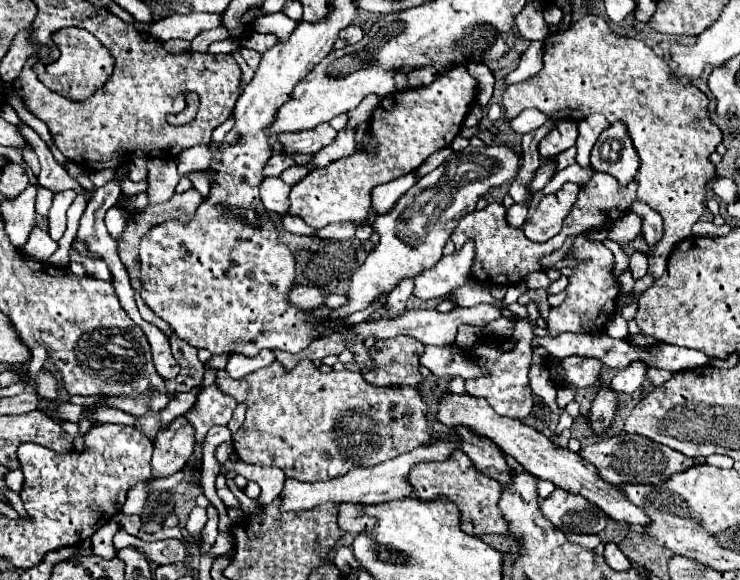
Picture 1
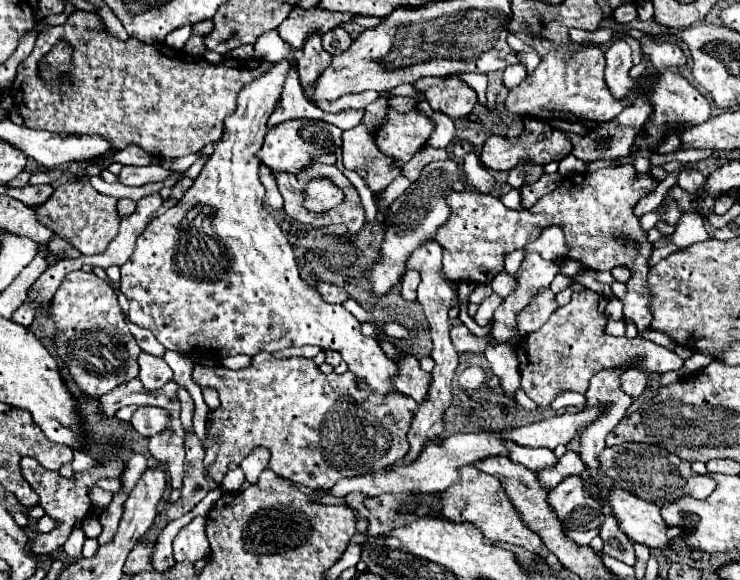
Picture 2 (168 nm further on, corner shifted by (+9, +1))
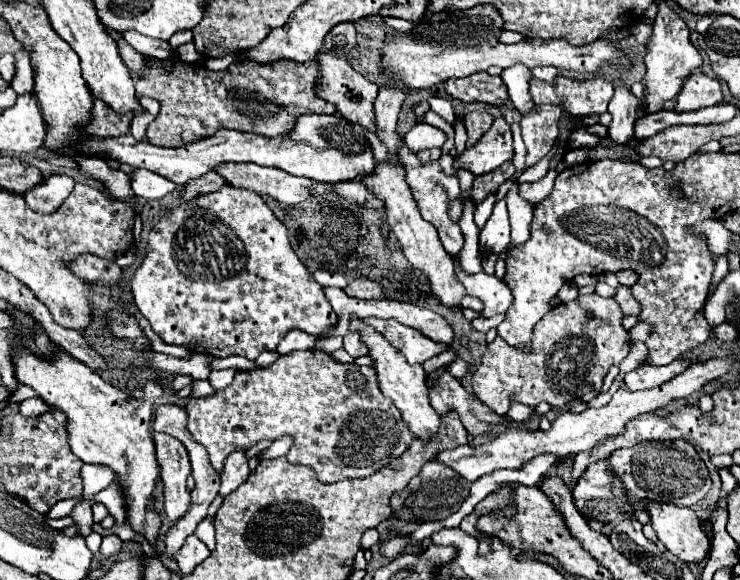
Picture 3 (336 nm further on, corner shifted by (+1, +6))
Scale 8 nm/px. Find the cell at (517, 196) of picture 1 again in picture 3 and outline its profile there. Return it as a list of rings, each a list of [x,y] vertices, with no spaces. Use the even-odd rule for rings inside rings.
[[[542,104],[522,118],[522,138],[526,144],[526,164],[534,166],[542,160],[558,138],[558,118],[562,116],[560,106]]]

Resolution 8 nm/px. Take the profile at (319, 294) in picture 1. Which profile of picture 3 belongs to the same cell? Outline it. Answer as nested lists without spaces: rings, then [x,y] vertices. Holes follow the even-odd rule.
[[[352,280],[344,290],[348,296],[354,296],[354,298],[368,298],[368,300],[386,298],[382,284],[378,284],[374,280]]]

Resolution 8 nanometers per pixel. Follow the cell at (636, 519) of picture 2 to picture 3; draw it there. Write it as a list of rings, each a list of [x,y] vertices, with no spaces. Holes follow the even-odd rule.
[[[648,504],[652,526],[658,540],[682,562],[702,562],[710,552],[710,540],[704,536],[702,522],[692,508],[674,504]]]

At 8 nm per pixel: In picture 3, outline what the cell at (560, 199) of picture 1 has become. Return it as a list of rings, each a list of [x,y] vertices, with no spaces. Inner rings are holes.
[[[550,170],[544,178],[540,178],[538,182],[530,182],[530,184],[520,184],[518,190],[520,190],[520,196],[530,202],[530,204],[538,204],[542,202],[546,196],[550,196],[552,192],[552,186],[554,186],[554,180],[556,180],[556,174],[558,170]]]

